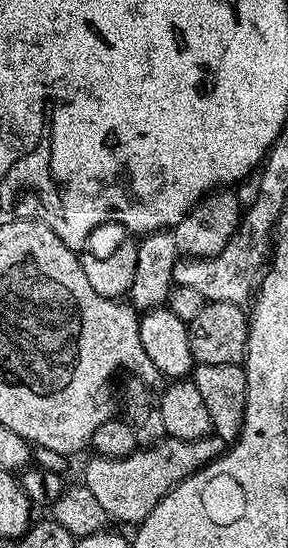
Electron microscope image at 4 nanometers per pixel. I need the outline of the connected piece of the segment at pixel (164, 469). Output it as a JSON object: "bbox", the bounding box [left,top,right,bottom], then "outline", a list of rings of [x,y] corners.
{"bbox":[84,432,228,524],"outline":[[[212,432],[187,442],[167,436],[154,446],[139,448],[123,458],[91,457],[91,462],[86,466],[84,485],[92,496],[96,496],[107,519],[137,524],[146,519],[148,512],[152,512],[152,508],[156,508],[156,504],[160,504],[168,492],[175,490],[185,478],[200,468],[215,462],[227,449],[228,443]]]}

